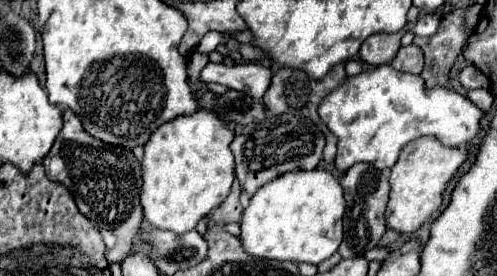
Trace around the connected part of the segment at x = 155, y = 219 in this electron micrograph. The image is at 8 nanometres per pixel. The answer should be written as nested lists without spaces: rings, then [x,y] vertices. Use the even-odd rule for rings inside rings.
[[[201,109],[189,117],[175,117],[173,121],[161,125],[157,133],[145,145],[145,157],[141,161],[141,207],[143,219],[157,229],[167,229],[177,235],[195,229],[195,225],[211,213],[211,209],[219,207],[231,191],[231,183],[235,179],[235,161],[229,149],[235,133],[225,129],[225,123],[207,109]]]

